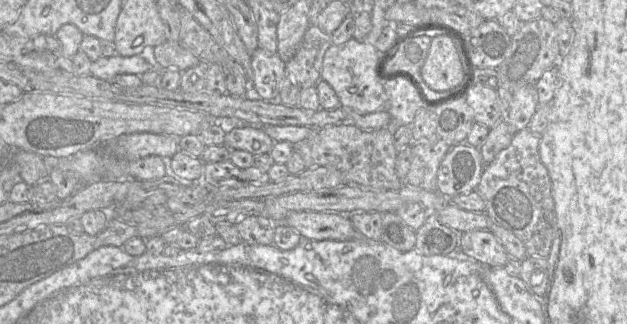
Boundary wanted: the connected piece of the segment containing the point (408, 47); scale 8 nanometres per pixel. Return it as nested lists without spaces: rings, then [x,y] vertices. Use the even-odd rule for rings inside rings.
[[[419,36],[411,38],[398,45],[391,55],[379,68],[379,73],[404,70],[413,75],[419,82],[422,80],[422,67],[427,58],[432,38]]]

